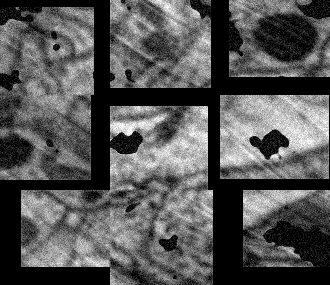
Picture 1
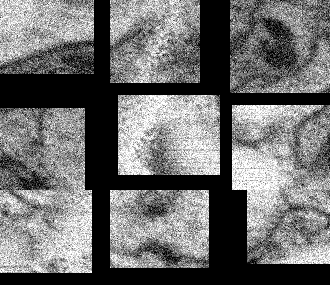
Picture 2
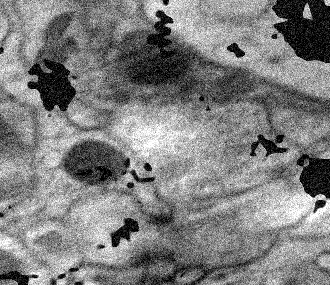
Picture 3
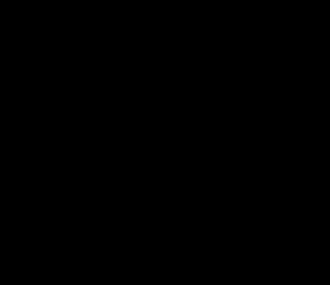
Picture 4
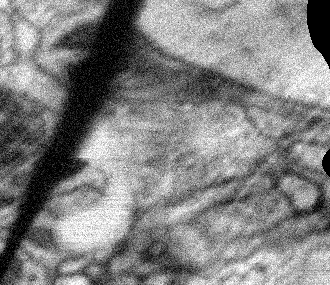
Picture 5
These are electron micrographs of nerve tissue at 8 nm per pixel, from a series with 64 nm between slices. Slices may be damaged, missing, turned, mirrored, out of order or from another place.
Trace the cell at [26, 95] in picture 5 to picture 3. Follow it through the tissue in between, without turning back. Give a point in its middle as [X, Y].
[7, 69]

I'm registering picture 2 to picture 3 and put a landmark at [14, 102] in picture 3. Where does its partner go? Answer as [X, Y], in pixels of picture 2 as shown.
[315, 118]

